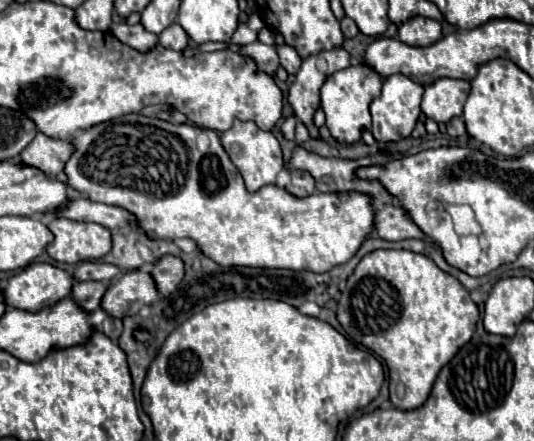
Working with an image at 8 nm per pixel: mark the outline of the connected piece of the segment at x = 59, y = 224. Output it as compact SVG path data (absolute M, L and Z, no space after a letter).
M54 218L48 228L54 234L54 242L46 252L56 262L78 264L84 260L100 260L112 250L112 234L100 224Z

